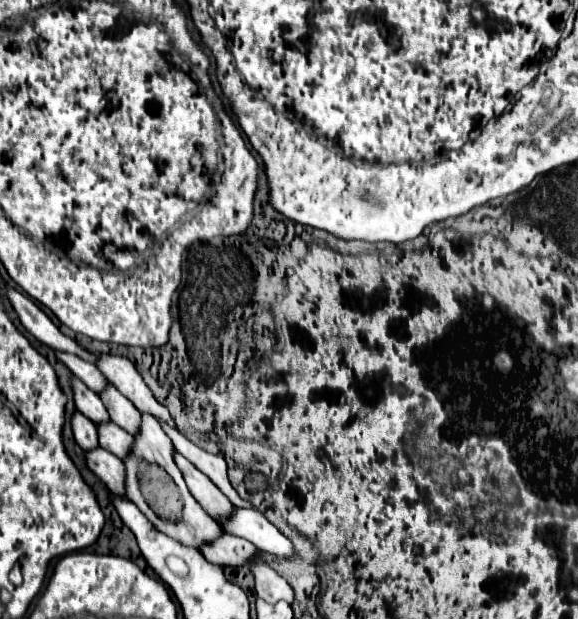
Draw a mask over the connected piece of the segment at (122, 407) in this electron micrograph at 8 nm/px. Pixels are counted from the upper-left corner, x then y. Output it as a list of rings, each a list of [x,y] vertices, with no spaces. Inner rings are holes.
[[[107,383],[99,397],[109,411],[111,421],[123,425],[123,429],[127,429],[129,433],[135,433],[135,429],[139,429],[139,411],[135,409],[135,405],[131,405],[127,397],[119,393],[119,389],[115,389],[113,383]]]

